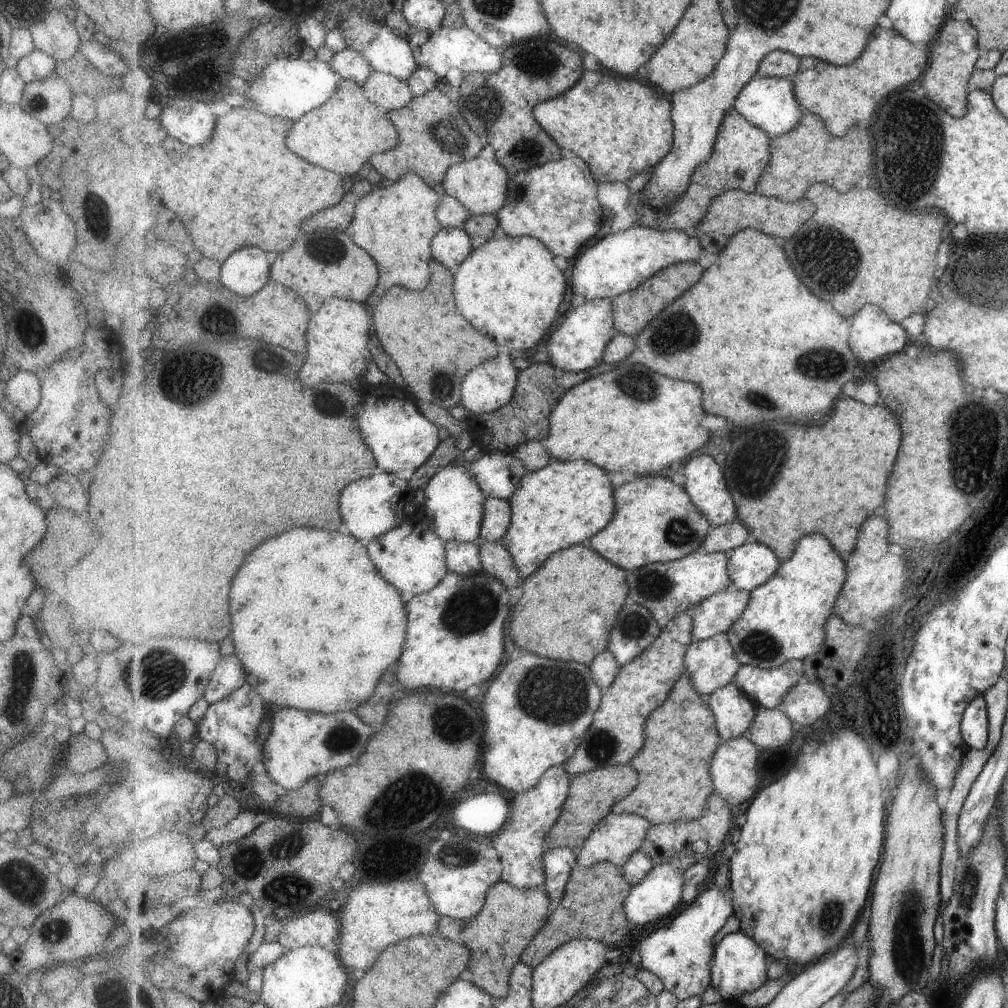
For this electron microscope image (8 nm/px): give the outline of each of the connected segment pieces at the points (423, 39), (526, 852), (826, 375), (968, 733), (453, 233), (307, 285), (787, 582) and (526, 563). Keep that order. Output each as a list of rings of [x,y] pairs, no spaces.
[[[443,26],[437,31],[419,28],[410,38],[410,43],[420,66],[434,70],[440,77],[447,76],[451,68],[458,68],[465,75],[473,73],[490,75],[503,68],[503,50],[494,47],[467,26],[455,28]]]
[[[557,765],[547,770],[535,788],[511,796],[512,814],[510,820],[493,836],[495,848],[502,856],[503,881],[520,889],[545,886],[544,856],[548,849],[546,838],[562,815],[564,804],[570,795],[571,783],[571,774],[567,772],[564,765]]]
[[[743,229],[731,237],[726,247],[718,254],[718,259],[704,272],[703,278],[691,287],[685,294],[674,300],[651,324],[648,324],[636,338],[636,349],[623,364],[645,364],[665,376],[691,380],[703,388],[703,406],[709,414],[717,414],[729,418],[731,426],[755,426],[759,422],[775,420],[775,416],[795,416],[801,420],[821,420],[827,416],[835,404],[835,398],[841,394],[843,386],[853,380],[857,357],[850,345],[850,327],[854,323],[853,317],[844,317],[829,304],[817,298],[797,276],[793,264],[787,258],[783,241],[778,237],[757,229]]]
[[[982,695],[971,700],[962,718],[962,735],[967,746],[982,749],[988,737],[988,720],[986,704]]]
[[[443,227],[432,242],[432,252],[453,274],[476,249],[476,241],[462,227]]]
[[[319,230],[315,234],[309,234],[307,238],[297,240],[291,250],[277,256],[275,264],[270,268],[270,278],[289,289],[297,290],[302,297],[307,298],[310,309],[314,313],[323,306],[328,298],[339,297],[357,300],[357,302],[367,302],[369,296],[377,288],[379,268],[377,268],[377,262],[373,260],[371,253],[367,250],[361,250],[351,238],[352,236],[348,232],[336,230]]]
[[[821,534],[805,536],[799,542],[794,555],[779,567],[777,574],[751,593],[749,606],[743,616],[727,632],[742,664],[770,669],[787,661],[805,660],[817,654],[826,643],[828,637],[826,626],[830,616],[835,615],[835,605],[842,595],[848,577],[846,562],[825,536]]]
[[[577,459],[571,461],[553,460],[545,468],[538,471],[529,471],[518,486],[516,493],[509,500],[512,506],[514,518],[510,529],[501,544],[511,551],[521,574],[529,578],[533,572],[537,572],[545,560],[555,554],[557,550],[569,548],[573,544],[581,544],[587,538],[591,540],[597,532],[605,530],[607,524],[613,520],[616,513],[615,488],[607,472],[594,462]]]

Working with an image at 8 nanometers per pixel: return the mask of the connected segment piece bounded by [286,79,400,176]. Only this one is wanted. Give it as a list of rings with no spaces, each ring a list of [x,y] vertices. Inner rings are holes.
[[[343,79],[337,92],[325,103],[297,120],[286,138],[287,146],[305,160],[351,176],[363,168],[371,156],[394,149],[400,141],[398,128],[389,120],[389,112],[369,100],[359,83]]]

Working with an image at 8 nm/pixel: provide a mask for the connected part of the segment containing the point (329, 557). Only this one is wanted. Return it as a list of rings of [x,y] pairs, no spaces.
[[[295,528],[291,532],[285,532],[281,536],[275,536],[267,540],[263,546],[259,546],[249,560],[243,564],[239,574],[233,580],[231,588],[231,614],[233,614],[233,640],[237,655],[245,665],[247,671],[247,683],[252,684],[259,695],[271,704],[279,704],[283,707],[295,707],[304,711],[318,713],[334,713],[337,711],[355,711],[364,703],[378,687],[383,675],[391,668],[395,668],[395,662],[402,657],[404,644],[407,640],[408,610],[405,602],[407,597],[394,585],[382,572],[377,570],[374,560],[369,556],[369,542],[366,543],[356,536],[343,536],[339,532],[329,530],[315,530],[315,528]]]

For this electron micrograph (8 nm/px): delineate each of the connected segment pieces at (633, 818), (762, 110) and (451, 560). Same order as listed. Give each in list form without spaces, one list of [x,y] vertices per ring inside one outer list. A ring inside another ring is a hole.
[[[613,813],[607,815],[601,823],[595,827],[587,842],[577,851],[578,866],[590,867],[601,861],[611,861],[620,868],[624,868],[629,859],[642,850],[650,828],[653,826],[650,820],[631,813]]]
[[[755,77],[740,92],[734,107],[737,113],[747,117],[755,126],[762,128],[772,138],[793,130],[806,111],[800,105],[792,78]]]
[[[449,541],[446,543],[446,555],[451,573],[469,576],[485,572],[479,541]]]

